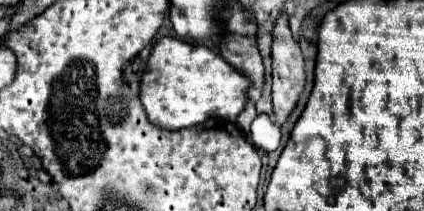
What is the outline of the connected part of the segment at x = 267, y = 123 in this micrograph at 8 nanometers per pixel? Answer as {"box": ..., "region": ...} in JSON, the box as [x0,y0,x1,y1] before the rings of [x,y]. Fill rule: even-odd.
{"box":[251,114,281,154],"region":[[[259,114],[251,122],[251,140],[253,140],[257,150],[269,154],[269,152],[279,148],[281,128],[275,122],[271,122],[271,118],[267,114]]]}

